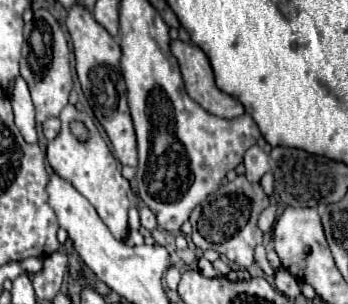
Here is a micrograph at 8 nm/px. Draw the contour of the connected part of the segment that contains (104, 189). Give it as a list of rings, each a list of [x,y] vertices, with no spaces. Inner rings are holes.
[[[67,104],[61,112],[61,134],[47,144],[47,162],[49,166],[65,180],[69,180],[97,210],[99,218],[105,222],[105,226],[115,234],[117,240],[125,240],[129,226],[127,226],[127,210],[129,210],[129,200],[127,200],[127,190],[129,182],[121,176],[119,166],[115,156],[111,154],[107,142],[101,138],[99,130],[91,122],[91,118],[85,112],[77,112],[75,106]],[[71,122],[83,122],[87,128],[87,140],[77,140],[69,128]]]

